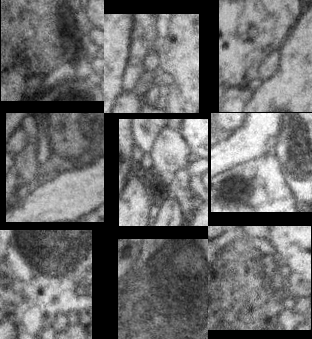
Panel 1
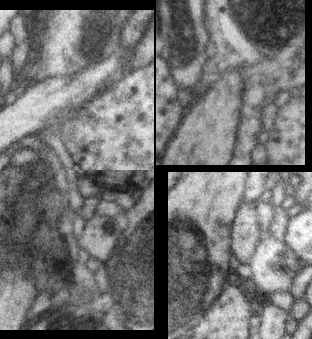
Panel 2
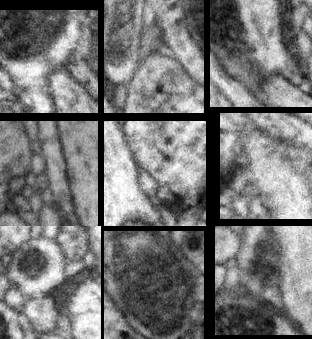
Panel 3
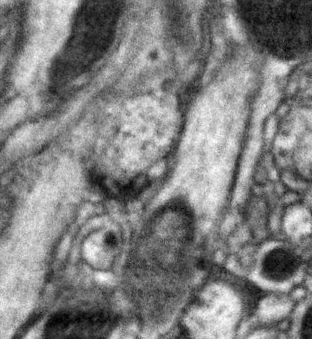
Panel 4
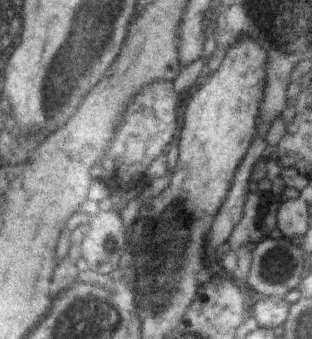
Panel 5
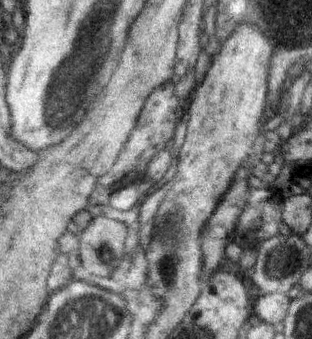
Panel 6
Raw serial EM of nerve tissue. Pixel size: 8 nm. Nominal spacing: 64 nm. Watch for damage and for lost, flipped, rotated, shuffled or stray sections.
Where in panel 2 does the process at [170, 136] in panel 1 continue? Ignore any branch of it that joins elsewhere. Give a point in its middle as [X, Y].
[276, 269]

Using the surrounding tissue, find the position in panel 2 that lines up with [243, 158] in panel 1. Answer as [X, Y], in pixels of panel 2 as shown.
[134, 67]

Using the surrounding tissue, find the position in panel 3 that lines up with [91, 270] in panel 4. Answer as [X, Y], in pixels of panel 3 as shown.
[228, 265]

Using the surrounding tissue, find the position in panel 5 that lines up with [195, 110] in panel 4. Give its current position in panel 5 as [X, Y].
[198, 107]

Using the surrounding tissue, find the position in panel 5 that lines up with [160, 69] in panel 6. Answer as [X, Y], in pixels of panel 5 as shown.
[157, 69]

